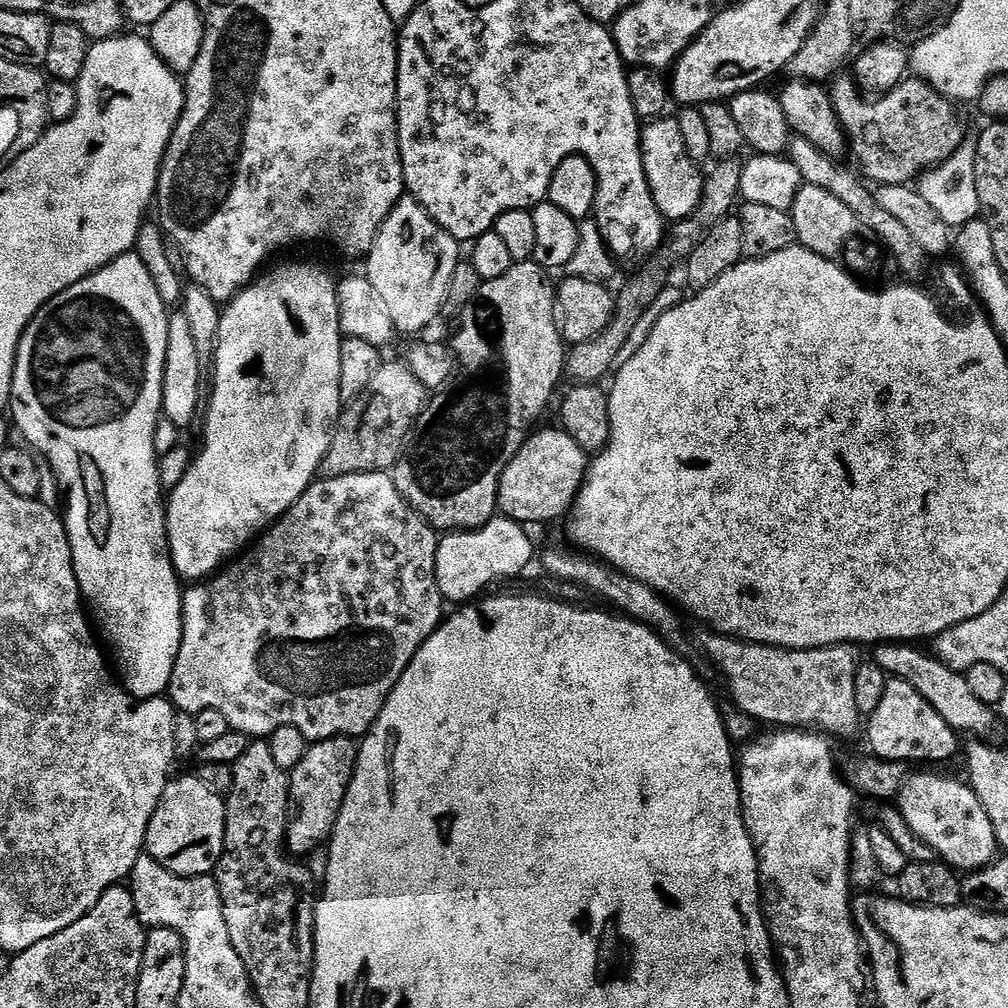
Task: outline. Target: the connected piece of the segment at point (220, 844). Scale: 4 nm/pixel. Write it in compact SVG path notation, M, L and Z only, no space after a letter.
M199 775L169 779L146 830L144 847L147 855L179 876L213 875L224 849L225 803L225 797L213 794Z

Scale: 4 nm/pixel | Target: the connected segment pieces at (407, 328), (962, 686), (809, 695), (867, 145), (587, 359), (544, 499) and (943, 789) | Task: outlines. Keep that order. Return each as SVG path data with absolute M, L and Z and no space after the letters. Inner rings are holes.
M405 198L394 206L394 210L381 226L380 233L376 235L374 246L368 251L366 275L370 286L374 286L382 302L386 302L386 310L390 310L390 318L397 333L420 332L435 322L436 315L441 315L444 301L448 298L450 274L454 274L457 264L462 260L460 248L458 241L450 234L446 234L446 230L442 230L438 222L434 222L428 211L416 200Z
M889 642L877 644L871 649L871 659L881 670L893 680L901 680L914 686L942 718L954 729L957 734L969 732L972 738L988 738L998 725L998 712L991 704L978 702L978 697L966 682L963 672L950 670L950 666L943 664L931 651L923 652L923 647L912 642Z
M708 634L704 640L704 652L712 659L712 664L724 675L728 683L731 703L746 714L753 716L764 726L777 729L798 728L819 730L829 737L852 736L861 731L862 717L854 702L854 678L858 667L857 649L846 644L831 644L828 648L771 648L768 644L751 644L745 640L735 640L732 636Z
M840 74L831 81L830 97L832 106L840 119L840 125L844 128L847 151L850 156L852 152L853 158L856 159L857 166L855 167L862 173L865 181L873 180L872 184L876 186L881 184L911 185L918 181L925 172L946 162L966 141L964 124L960 121L959 114L952 109L955 108L953 101L935 92L925 80L905 78L888 92L869 98L856 87L855 79L851 75Z
M656 262L641 267L637 272L640 273L637 276L630 277L621 286L620 292L618 288L615 293L616 309L606 326L606 330L602 330L602 334L598 334L590 342L571 345L566 356L567 379L572 379L572 382L576 384L596 384L607 372L609 375L613 371L614 357L618 355L618 350L622 350L622 345L626 343L630 330L634 330L638 318L642 318L642 314L646 314L650 302L654 302L654 298L658 298L658 294L666 287L664 272L656 265Z
M559 426L533 431L514 454L500 479L496 502L505 517L523 526L563 521L580 492L580 481L590 463L589 457Z
M916 770L905 780L894 804L910 830L934 850L937 857L957 873L967 874L986 867L998 855L994 826L982 810L982 802L974 794L972 785L952 776L939 776L936 770ZM920 771L920 772L916 772Z

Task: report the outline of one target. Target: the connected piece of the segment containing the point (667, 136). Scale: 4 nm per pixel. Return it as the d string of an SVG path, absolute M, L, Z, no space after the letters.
M676 119L647 121L640 130L640 150L646 182L650 184L650 194L654 194L660 215L668 222L689 220L702 202L704 176L690 154L686 154L686 142L682 142L682 130L678 130Z

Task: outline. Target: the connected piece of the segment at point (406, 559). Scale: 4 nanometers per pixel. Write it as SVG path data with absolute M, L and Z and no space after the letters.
M367 472L366 474L350 474L342 478L330 478L329 480L320 478L308 487L302 494L302 498L298 498L298 502L294 502L294 506L290 506L290 510L286 510L286 514L281 516L271 528L267 529L245 551L243 554L237 555L223 570L215 573L211 578L196 582L191 585L192 588L183 593L184 598L184 629L182 630L182 640L178 656L174 662L174 672L170 674L170 682L168 683L167 699L172 701L173 708L177 713L186 716L195 716L202 710L218 710L218 714L226 717L229 729L233 732L244 732L249 738L267 738L271 732L278 730L278 726L294 726L298 730L302 730L302 734L310 742L317 740L325 740L326 738L334 738L335 736L350 736L353 738L363 737L364 733L369 732L372 723L378 718L378 714L382 710L384 701L388 699L392 693L392 687L400 681L400 675L408 668L409 662L414 658L414 654L418 651L426 641L431 638L432 633L440 627L445 619L446 601L439 592L438 582L435 581L435 554L438 541L437 529L426 523L424 519L416 513L412 507L402 498L402 494L398 494L398 486L394 486L391 475L388 472Z

